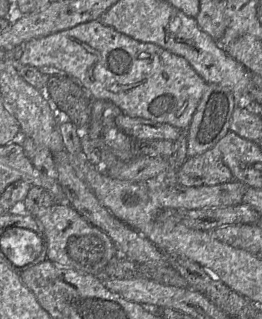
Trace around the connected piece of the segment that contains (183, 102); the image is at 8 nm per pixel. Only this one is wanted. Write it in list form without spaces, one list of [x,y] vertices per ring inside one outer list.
[[[100,20],[25,43],[18,64],[41,71],[64,71],[79,80],[93,100],[110,101],[128,116],[166,123],[182,131],[187,130],[207,86],[184,58],[156,44],[135,40]]]

